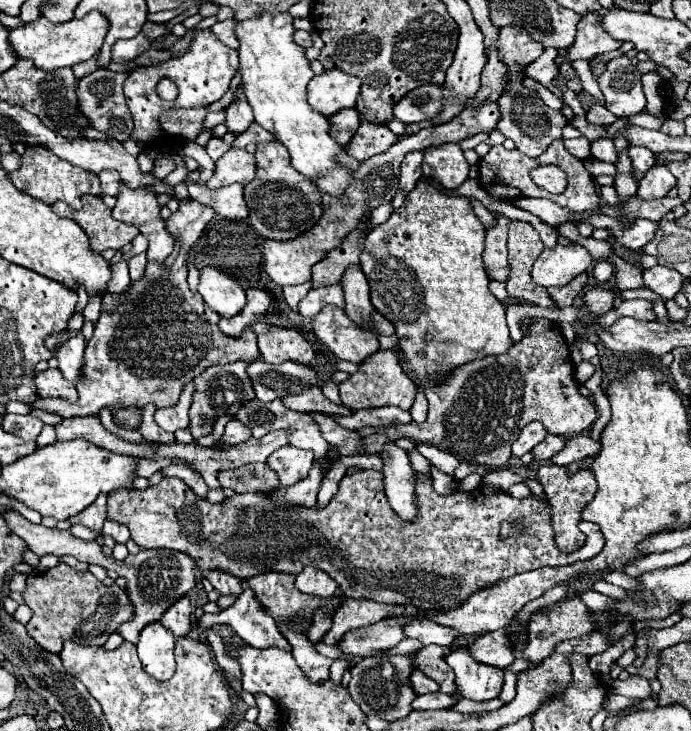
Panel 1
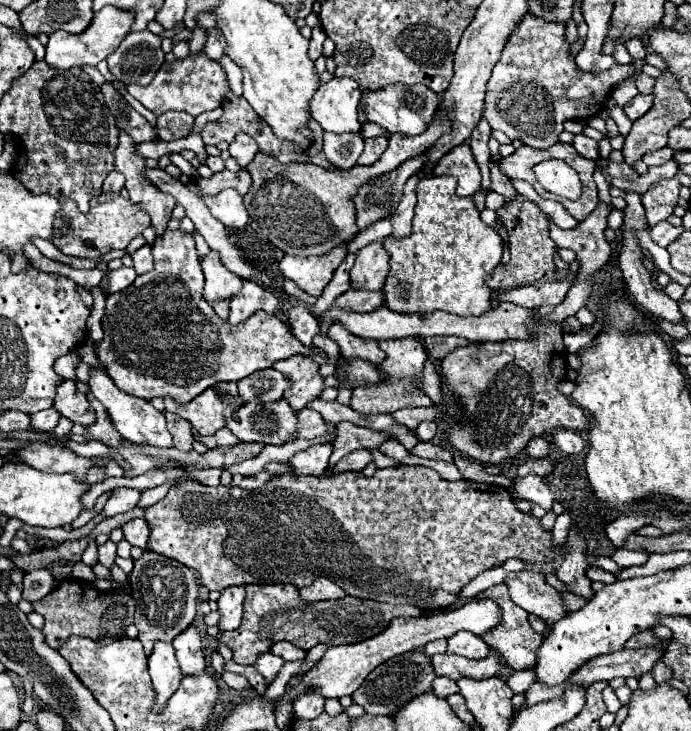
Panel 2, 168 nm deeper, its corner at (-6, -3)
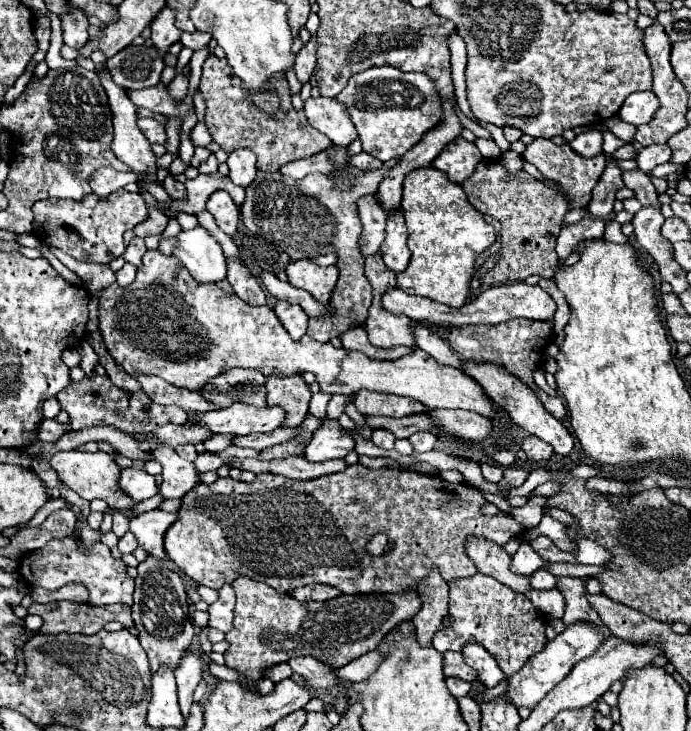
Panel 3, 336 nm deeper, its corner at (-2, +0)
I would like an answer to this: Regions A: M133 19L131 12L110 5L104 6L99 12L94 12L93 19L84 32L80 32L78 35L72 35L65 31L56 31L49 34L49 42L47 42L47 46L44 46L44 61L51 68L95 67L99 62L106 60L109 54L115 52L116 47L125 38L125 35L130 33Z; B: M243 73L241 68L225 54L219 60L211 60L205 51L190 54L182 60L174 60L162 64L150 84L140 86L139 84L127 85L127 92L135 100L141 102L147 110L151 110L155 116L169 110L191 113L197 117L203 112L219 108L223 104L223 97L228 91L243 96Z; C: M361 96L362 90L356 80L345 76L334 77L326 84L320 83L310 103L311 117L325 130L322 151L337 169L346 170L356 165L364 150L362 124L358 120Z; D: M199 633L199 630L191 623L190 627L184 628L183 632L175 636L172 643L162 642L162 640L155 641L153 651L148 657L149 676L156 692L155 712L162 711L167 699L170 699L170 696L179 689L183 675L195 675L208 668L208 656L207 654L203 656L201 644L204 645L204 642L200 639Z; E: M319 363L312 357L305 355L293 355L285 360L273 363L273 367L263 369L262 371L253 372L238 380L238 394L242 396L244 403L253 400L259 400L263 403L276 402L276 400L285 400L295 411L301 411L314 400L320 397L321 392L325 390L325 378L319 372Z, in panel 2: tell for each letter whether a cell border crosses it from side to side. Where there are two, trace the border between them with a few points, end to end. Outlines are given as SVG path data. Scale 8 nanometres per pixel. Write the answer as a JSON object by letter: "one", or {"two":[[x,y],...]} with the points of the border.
{"A":"one","B":{"two":[[217,60],[226,74],[230,90]]},"C":{"two":[[325,131],[335,133],[361,131]]},"D":{"two":[[172,643],[176,662],[183,674]]},"E":{"two":[[271,367],[278,369],[291,383],[284,392],[284,396]]}}

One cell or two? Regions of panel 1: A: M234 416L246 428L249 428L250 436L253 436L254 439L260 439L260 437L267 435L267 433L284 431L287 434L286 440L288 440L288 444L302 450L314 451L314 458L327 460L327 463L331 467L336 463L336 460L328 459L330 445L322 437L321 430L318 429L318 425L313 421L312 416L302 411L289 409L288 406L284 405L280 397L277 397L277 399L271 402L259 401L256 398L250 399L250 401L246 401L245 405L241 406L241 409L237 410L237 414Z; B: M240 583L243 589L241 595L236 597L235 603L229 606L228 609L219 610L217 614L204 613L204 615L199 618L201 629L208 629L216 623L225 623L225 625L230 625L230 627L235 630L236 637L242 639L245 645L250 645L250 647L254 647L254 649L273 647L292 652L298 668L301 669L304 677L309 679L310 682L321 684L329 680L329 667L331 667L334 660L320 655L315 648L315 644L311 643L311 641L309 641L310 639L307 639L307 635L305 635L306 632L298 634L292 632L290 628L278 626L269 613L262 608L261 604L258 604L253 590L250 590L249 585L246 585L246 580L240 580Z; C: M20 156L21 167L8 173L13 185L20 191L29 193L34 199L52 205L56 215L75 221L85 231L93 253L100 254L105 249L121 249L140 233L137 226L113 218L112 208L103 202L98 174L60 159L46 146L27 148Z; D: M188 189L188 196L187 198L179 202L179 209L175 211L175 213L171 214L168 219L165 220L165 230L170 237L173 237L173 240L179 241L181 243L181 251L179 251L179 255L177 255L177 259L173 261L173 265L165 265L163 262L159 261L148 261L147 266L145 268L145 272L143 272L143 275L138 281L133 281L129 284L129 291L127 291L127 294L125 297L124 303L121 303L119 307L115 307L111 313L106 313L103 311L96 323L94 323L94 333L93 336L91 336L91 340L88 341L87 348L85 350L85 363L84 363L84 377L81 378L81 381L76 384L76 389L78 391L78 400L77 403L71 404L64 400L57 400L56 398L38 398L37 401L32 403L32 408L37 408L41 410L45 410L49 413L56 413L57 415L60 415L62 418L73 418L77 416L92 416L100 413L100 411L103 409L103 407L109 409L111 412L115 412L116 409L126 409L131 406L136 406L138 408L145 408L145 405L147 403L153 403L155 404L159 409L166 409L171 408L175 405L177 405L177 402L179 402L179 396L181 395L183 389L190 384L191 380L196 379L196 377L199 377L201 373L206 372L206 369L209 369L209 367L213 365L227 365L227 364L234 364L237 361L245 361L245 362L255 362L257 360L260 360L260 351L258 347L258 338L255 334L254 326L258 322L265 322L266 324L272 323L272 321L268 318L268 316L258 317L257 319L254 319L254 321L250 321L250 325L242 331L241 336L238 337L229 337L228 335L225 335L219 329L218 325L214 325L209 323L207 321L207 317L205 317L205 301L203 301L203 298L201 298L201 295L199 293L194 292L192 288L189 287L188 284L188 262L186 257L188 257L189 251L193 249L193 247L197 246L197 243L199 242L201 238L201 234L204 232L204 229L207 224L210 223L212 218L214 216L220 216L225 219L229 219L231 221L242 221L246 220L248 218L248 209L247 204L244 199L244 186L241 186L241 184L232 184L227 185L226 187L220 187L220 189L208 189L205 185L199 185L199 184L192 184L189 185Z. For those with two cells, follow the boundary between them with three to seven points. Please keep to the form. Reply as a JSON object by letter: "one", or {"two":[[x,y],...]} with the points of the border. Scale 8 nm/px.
{"A":"one","B":{"two":[[279,626],[279,630],[292,651]]},"C":{"two":[[101,196],[87,193],[77,209],[63,200],[57,200],[53,205]]},"D":{"two":[[187,198],[194,199],[200,204],[209,207],[215,214]]}}

